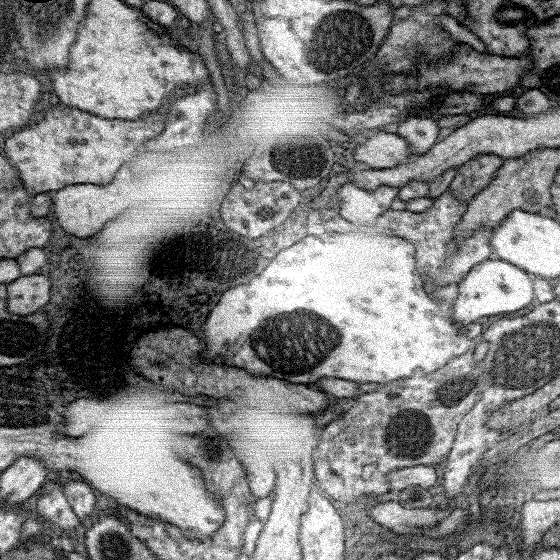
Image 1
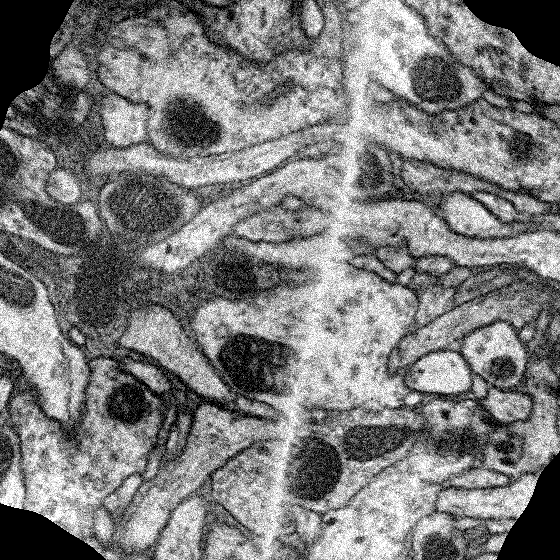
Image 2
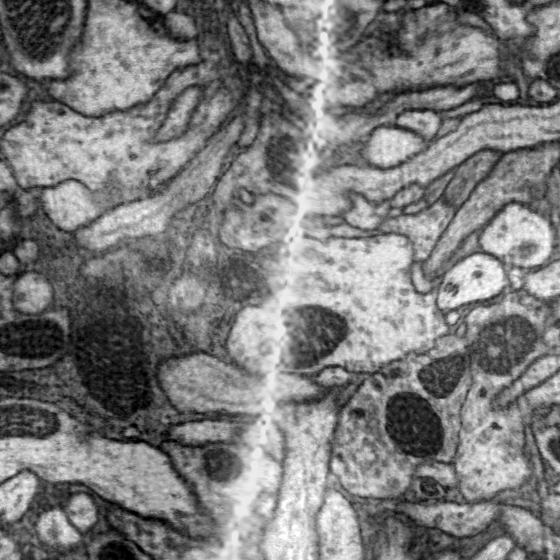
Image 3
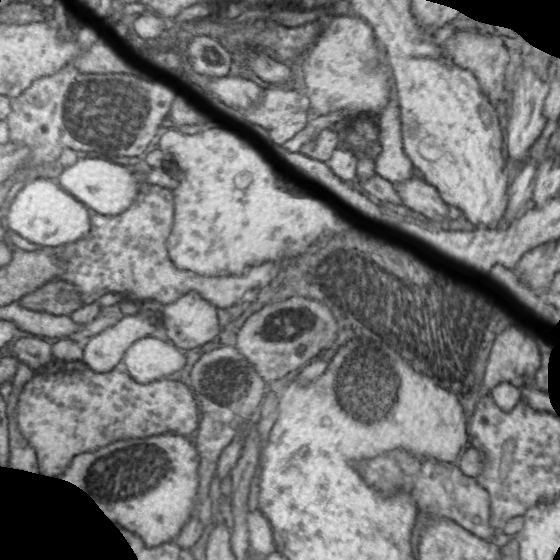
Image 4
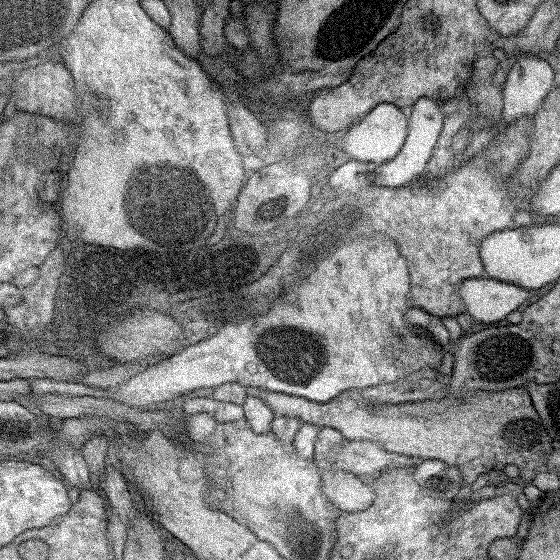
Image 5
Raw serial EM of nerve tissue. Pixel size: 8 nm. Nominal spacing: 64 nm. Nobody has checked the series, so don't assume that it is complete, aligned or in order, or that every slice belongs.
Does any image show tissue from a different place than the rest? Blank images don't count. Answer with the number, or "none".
none

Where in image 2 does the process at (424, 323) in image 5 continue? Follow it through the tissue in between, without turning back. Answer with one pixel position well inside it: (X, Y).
(446, 372)

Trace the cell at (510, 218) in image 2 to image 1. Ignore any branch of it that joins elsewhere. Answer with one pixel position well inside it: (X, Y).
(421, 132)

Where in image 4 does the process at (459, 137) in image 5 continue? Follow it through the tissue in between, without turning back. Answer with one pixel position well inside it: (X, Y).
(85, 313)

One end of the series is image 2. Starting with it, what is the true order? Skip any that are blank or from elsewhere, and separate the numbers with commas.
2, 3, 1, 4, 5

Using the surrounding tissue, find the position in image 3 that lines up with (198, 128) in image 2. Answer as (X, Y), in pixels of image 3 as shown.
(130, 179)

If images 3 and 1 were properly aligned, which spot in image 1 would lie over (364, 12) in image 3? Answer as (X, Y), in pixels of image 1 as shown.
(373, 29)

